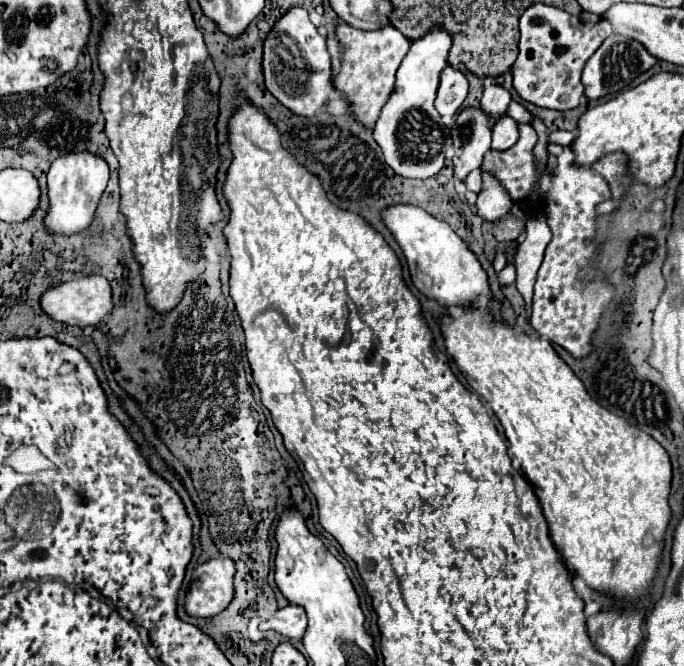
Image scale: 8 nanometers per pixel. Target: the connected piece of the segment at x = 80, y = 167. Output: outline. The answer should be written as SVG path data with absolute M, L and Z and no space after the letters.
M80 151L68 153L52 161L48 171L48 197L50 197L50 211L44 219L44 229L60 235L74 235L86 225L90 225L94 217L94 209L106 189L108 183L108 165L100 155Z

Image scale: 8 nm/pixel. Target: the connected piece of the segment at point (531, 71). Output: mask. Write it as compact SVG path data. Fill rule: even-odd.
M546 3L530 5L526 9L526 13L520 17L520 53L512 65L512 77L514 77L512 85L514 85L516 93L524 101L538 105L538 107L546 107L546 109L566 111L566 109L578 107L578 103L584 95L582 83L580 83L582 69L584 69L586 61L594 55L594 51L602 45L602 41L610 35L612 35L612 25L604 17L598 17L594 13L582 11L580 15L570 15L562 9L556 9Z

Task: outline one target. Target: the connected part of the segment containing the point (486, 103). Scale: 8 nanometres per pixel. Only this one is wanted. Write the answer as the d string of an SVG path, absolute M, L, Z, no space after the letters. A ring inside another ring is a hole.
M488 85L484 89L484 95L480 99L480 109L492 121L498 121L500 117L504 117L506 111L508 111L508 105L510 105L510 93L504 87L500 87L500 85Z

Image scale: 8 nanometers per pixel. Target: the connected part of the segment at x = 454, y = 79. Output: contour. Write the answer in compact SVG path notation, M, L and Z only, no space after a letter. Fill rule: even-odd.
M448 65L440 75L440 87L438 87L438 97L436 97L438 113L442 117L456 115L466 95L468 95L466 77Z

